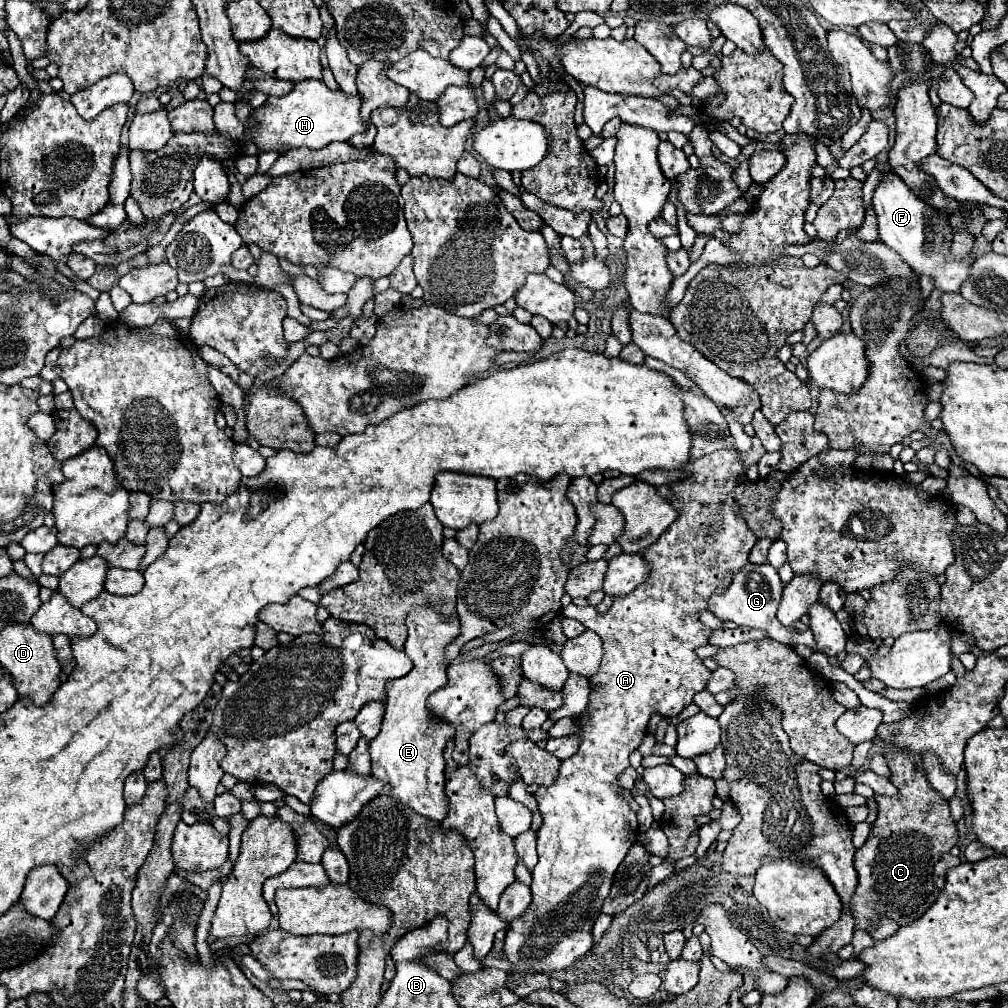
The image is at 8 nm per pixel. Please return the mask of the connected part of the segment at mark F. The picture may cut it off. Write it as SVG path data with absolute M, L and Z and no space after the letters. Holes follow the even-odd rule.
M893 171L883 173L879 185L875 187L875 193L871 197L871 207L877 215L877 231L881 241L891 247L893 251L897 251L901 255L901 259L911 265L911 269L917 275L931 275L935 279L935 287L943 289L943 291L953 291L957 293L963 285L963 281L969 277L969 267L975 261L975 255L971 253L967 259L957 261L951 257L949 251L943 251L943 233L941 233L941 225L939 225L939 213L933 207L927 207L921 199L917 199L913 195L913 191L903 183L903 179L899 175L895 175ZM931 223L933 225L933 235L935 235L935 243L927 245L925 239L925 225Z

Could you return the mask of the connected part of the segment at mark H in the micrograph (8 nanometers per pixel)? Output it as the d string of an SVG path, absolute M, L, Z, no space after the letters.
M301 81L285 97L269 97L265 105L257 109L255 127L251 129L253 141L259 151L285 153L289 149L309 147L321 149L333 141L347 141L351 135L361 133L367 125L361 119L361 95L345 95L343 91L331 91L323 81Z

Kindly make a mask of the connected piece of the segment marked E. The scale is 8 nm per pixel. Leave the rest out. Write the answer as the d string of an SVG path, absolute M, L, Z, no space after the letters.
M419 607L411 611L405 621L409 629L405 653L413 659L413 669L405 677L389 681L383 725L379 735L369 743L373 763L371 775L391 785L391 795L395 799L409 805L419 815L441 823L447 813L443 749L455 731L451 723L437 719L427 709L427 697L447 683L447 667L443 665L445 647L461 633L461 625L457 615L445 617L435 607Z

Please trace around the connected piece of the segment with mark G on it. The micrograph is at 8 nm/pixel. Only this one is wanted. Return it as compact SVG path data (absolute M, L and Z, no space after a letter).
M747 563L745 567L741 567L737 571L737 575L733 575L731 585L723 593L709 597L707 609L723 621L733 621L735 625L765 629L769 633L769 637L773 639L773 627L781 627L781 623L775 617L777 605L781 601L781 589L783 589L783 583L777 575L777 569L773 569L769 563L765 563L765 565Z

